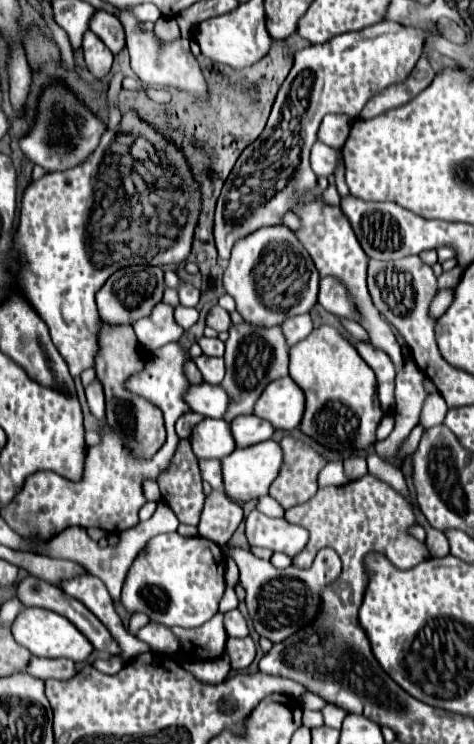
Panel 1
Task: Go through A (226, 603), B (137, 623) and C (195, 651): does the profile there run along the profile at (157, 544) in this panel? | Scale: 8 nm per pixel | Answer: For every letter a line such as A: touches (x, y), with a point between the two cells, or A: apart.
A: touches (220, 599)
B: touches (144, 614)
C: touches (194, 627)

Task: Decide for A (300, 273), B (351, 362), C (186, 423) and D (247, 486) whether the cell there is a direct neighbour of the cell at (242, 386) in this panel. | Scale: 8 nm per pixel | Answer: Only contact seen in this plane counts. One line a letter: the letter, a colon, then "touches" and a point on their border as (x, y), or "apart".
A: touches (261, 326)
B: touches (289, 361)
C: apart
D: apart

